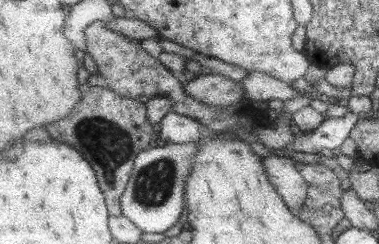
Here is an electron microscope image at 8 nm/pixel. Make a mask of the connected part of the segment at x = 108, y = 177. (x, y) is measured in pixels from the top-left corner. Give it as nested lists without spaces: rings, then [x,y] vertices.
[[[89,82],[80,86],[83,99],[80,104],[66,117],[48,126],[48,134],[57,142],[68,142],[70,146],[76,146],[92,164],[99,179],[100,188],[107,198],[107,205],[111,216],[122,215],[122,197],[127,189],[127,184],[135,170],[135,158],[144,150],[148,150],[158,141],[158,126],[151,123],[148,118],[147,100],[133,99],[122,96],[108,87],[91,85]]]

